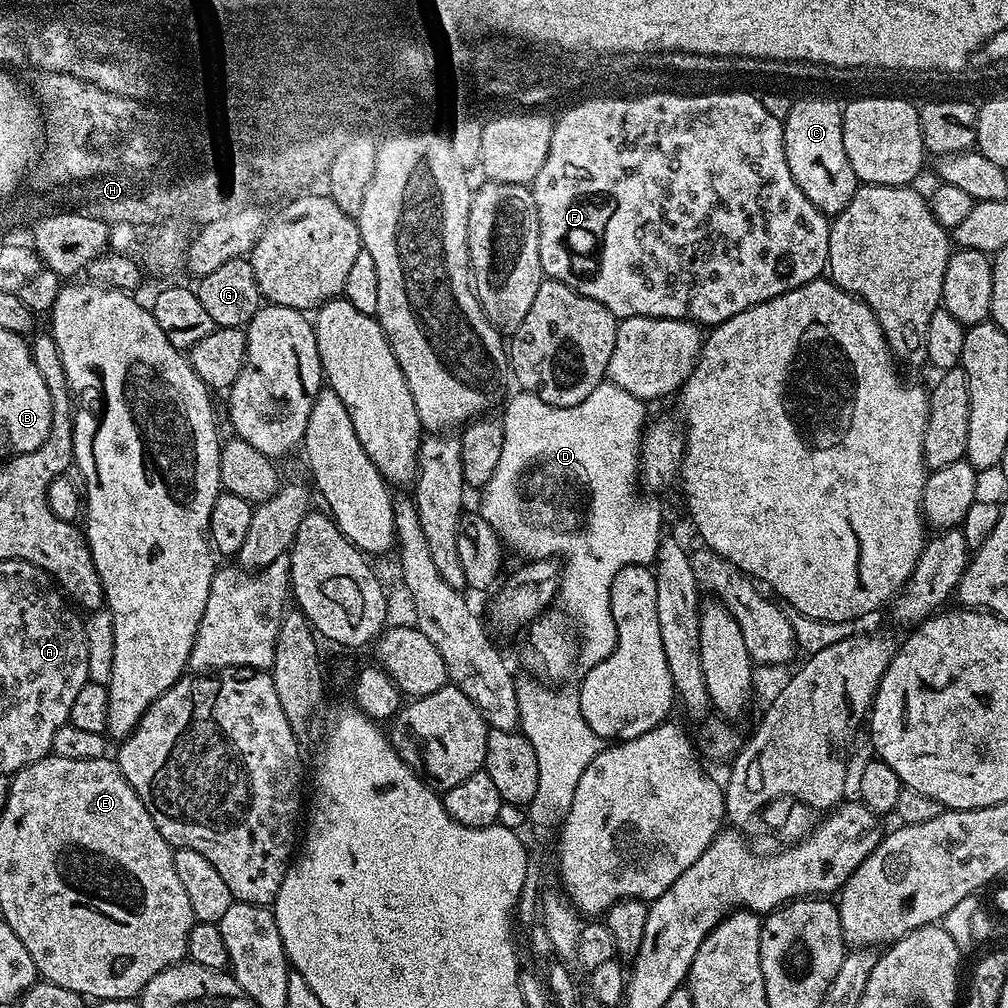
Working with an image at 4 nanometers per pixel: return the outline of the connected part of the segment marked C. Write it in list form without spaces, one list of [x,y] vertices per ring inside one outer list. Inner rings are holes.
[[[812,96],[809,100],[797,99],[790,114],[784,121],[784,149],[790,174],[798,182],[798,190],[814,202],[814,206],[831,218],[837,216],[854,198],[858,181],[846,158],[846,146],[842,146],[842,111],[841,101],[823,100]]]

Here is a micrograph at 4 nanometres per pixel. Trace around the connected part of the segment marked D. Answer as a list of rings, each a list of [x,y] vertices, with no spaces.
[[[607,382],[598,385],[578,406],[569,408],[550,406],[523,390],[517,393],[509,398],[508,405],[507,400],[503,405],[502,458],[498,470],[494,470],[494,478],[479,493],[478,511],[511,551],[513,548],[521,552],[529,561],[555,557],[560,562],[558,600],[564,603],[563,611],[574,618],[579,667],[591,670],[610,658],[616,649],[616,627],[610,610],[610,586],[614,578],[626,566],[651,565],[660,549],[664,512],[656,498],[636,493],[646,404]]]

